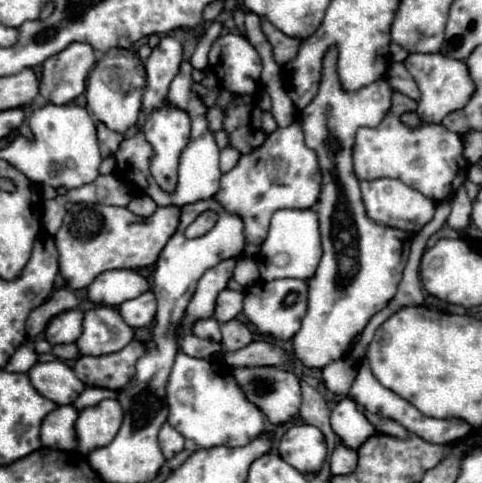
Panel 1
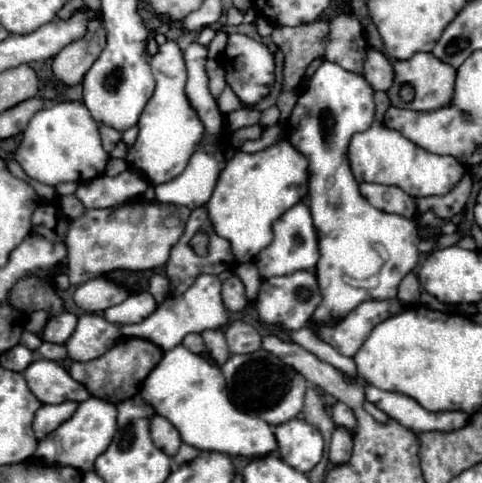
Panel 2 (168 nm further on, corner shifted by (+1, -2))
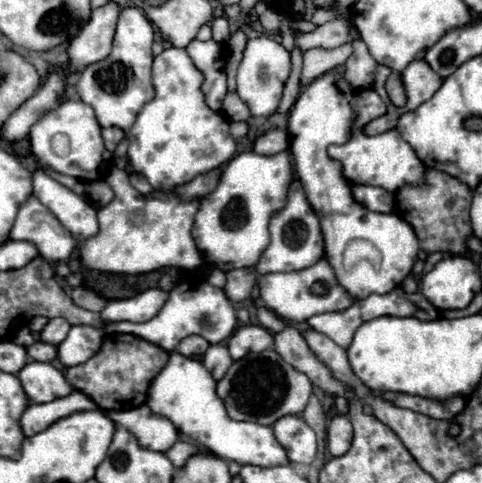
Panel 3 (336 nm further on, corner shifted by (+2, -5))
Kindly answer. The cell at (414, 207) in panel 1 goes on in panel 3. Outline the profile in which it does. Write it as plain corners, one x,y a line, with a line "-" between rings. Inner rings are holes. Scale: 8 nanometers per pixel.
352,186
352,196
358,204
372,212
392,212
394,210
394,194
376,188
376,186

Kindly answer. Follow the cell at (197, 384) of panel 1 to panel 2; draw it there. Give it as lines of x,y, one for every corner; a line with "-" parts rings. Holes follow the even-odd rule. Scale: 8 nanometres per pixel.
183,345
163,353
163,359
143,383
143,399
151,403
157,415
171,421
181,433
181,439
201,451
219,451
233,457
261,457
277,449
275,435
269,423
259,417
241,413
225,393
225,377
221,369
205,357
189,353

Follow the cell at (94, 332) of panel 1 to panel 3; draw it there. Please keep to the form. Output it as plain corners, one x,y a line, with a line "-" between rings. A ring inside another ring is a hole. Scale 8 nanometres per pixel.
72,326
66,340
58,344
60,362
70,368
90,360
102,346
104,332
92,326

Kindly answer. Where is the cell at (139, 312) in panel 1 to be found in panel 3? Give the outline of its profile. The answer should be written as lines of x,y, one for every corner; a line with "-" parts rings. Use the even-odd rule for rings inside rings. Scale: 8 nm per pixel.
150,288
146,292
140,292
134,298
126,300
108,300
106,306
102,308
100,316
102,320
108,322
144,322
156,316
156,312
164,306
164,300
168,300
168,292
162,288

